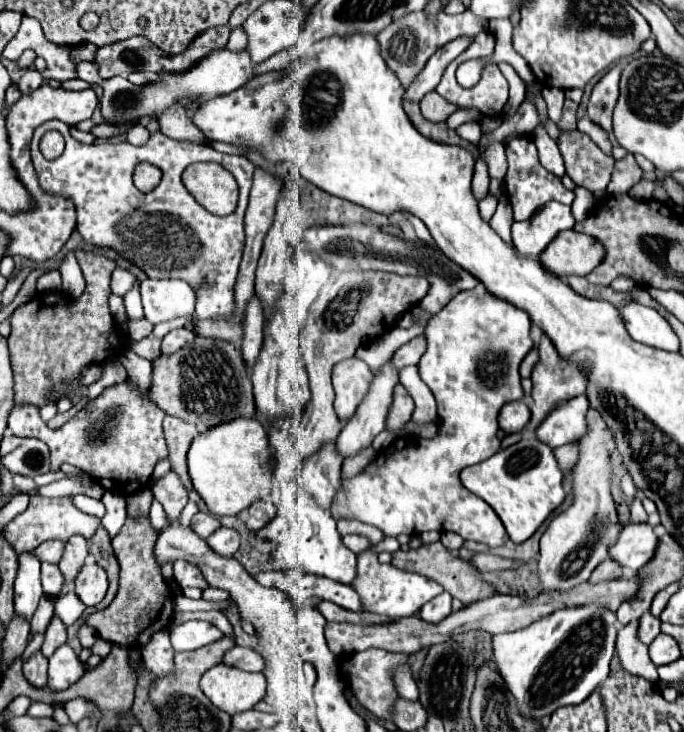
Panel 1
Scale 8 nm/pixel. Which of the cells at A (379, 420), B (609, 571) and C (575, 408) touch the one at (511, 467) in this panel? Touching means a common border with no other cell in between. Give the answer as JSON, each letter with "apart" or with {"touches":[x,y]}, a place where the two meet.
{"A":"apart","B":"apart","C":{"touches":[542,442]}}

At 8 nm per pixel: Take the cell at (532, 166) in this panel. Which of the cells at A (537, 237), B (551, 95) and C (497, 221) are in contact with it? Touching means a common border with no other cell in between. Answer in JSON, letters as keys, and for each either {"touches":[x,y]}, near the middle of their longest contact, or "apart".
{"A":{"touches":[541,207]},"B":"apart","C":{"touches":[511,207]}}

